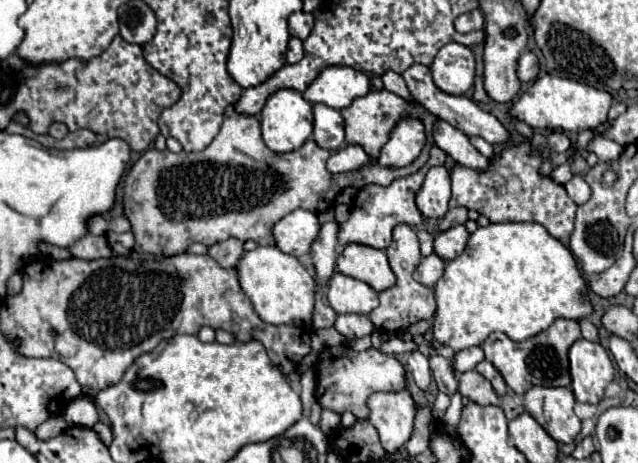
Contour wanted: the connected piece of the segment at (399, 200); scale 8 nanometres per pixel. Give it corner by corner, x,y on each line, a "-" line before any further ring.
438,147
430,149
430,159
426,161
426,165
408,177
400,177
394,179
388,187
382,185
366,185
364,189
358,191
356,199
352,201
352,209
350,209
350,217
346,223
340,225
340,237
338,237
338,251
342,251
346,245
350,243
358,243
358,245
368,245
374,249
386,249
390,245
392,239
392,229
400,223
408,223
412,227
418,227
422,223
422,213
416,209
416,193
424,181
424,173
428,173
430,167
434,165
444,165
446,153

